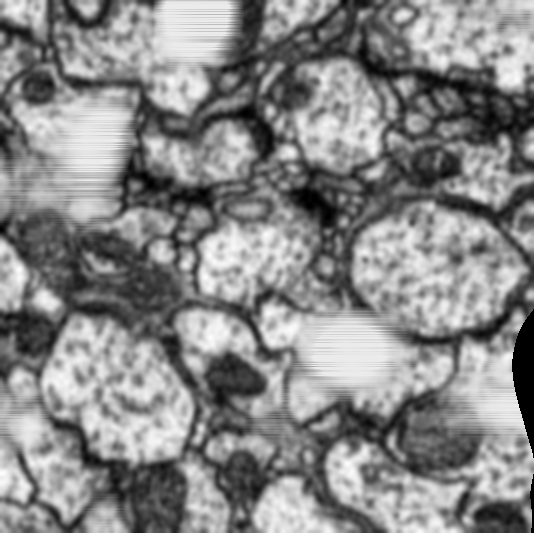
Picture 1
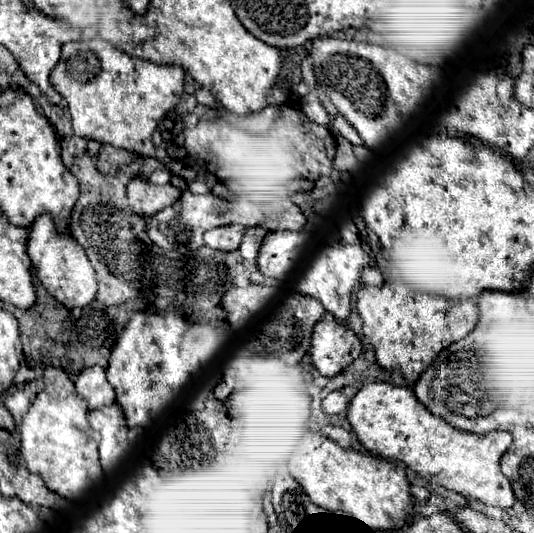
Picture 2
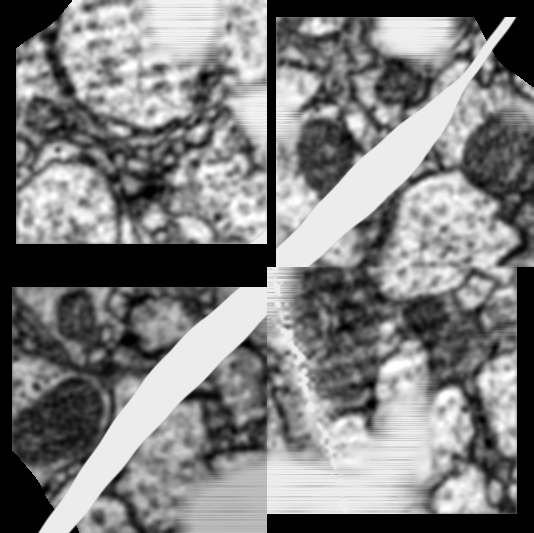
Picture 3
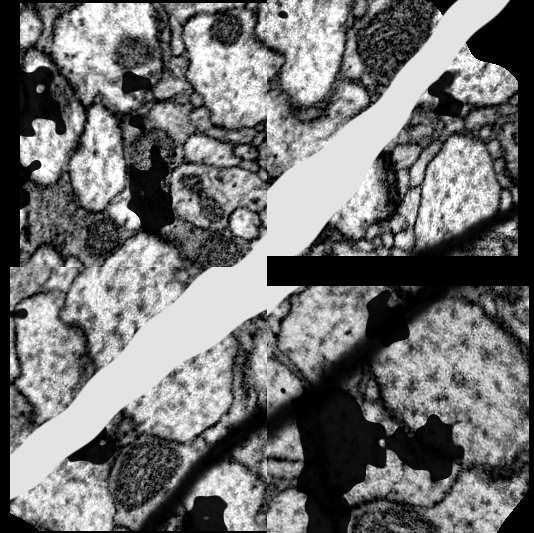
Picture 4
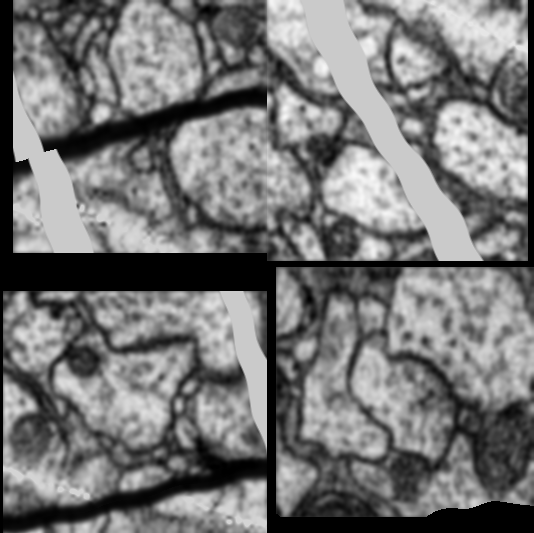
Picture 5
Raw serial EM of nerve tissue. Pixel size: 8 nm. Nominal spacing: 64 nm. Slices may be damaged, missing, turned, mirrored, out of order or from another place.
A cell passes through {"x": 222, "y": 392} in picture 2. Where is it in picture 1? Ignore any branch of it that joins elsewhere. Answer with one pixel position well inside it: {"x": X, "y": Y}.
{"x": 198, "y": 438}

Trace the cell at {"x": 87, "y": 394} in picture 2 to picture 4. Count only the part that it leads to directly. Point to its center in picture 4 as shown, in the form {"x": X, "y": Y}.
{"x": 65, "y": 271}

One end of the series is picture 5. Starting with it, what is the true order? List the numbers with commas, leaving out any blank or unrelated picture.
5, 4, 1, 3, 2

